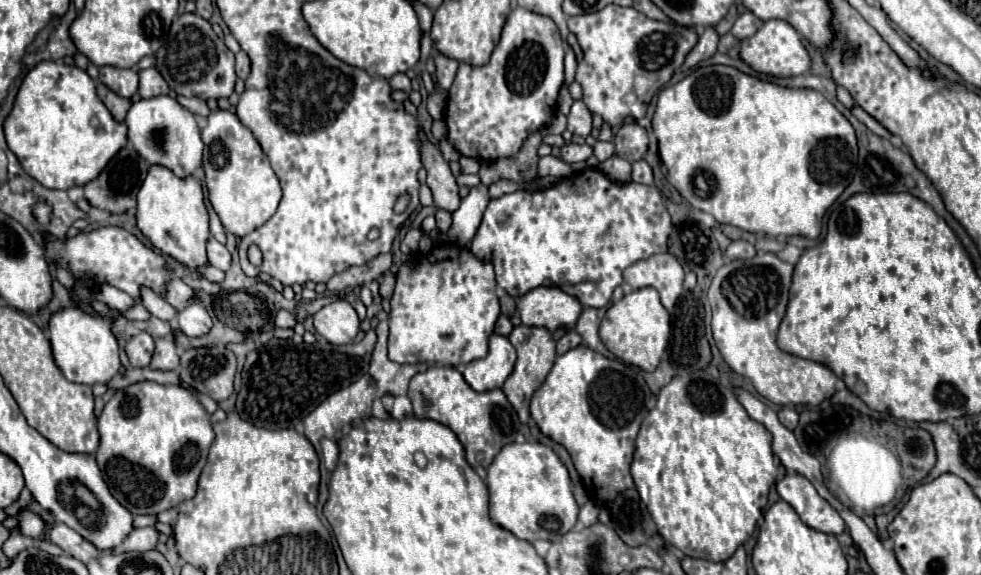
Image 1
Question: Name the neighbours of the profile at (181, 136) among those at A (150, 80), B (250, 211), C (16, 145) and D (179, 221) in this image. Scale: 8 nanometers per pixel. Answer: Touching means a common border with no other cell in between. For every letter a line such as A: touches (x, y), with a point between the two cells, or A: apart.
A: touches (156, 96)
B: touches (203, 148)
C: touches (127, 131)
D: touches (172, 172)

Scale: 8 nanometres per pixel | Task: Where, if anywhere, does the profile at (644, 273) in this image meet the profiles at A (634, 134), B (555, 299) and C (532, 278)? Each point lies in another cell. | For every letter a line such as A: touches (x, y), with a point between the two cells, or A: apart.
A: apart
B: apart
C: touches (638, 261)

